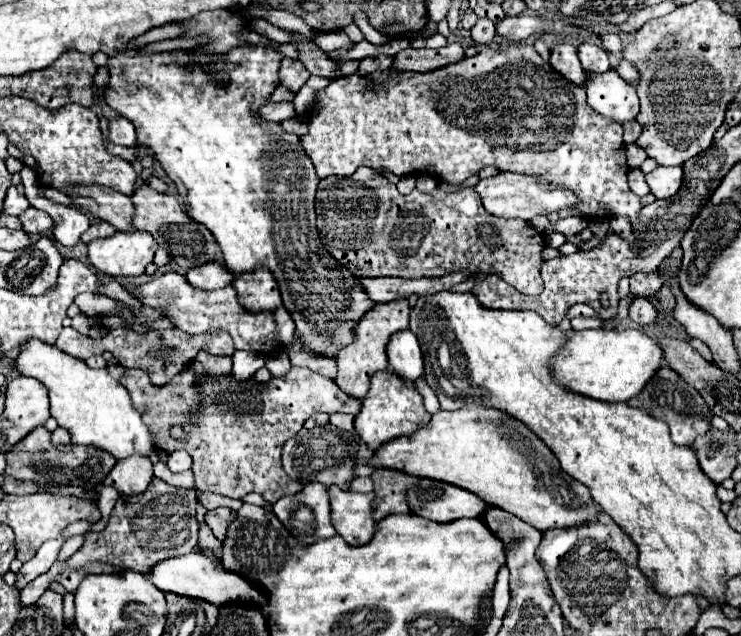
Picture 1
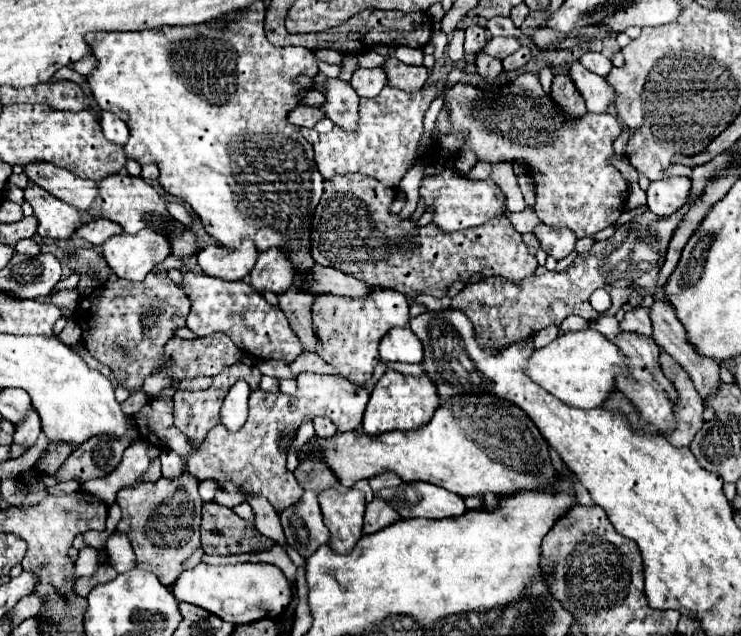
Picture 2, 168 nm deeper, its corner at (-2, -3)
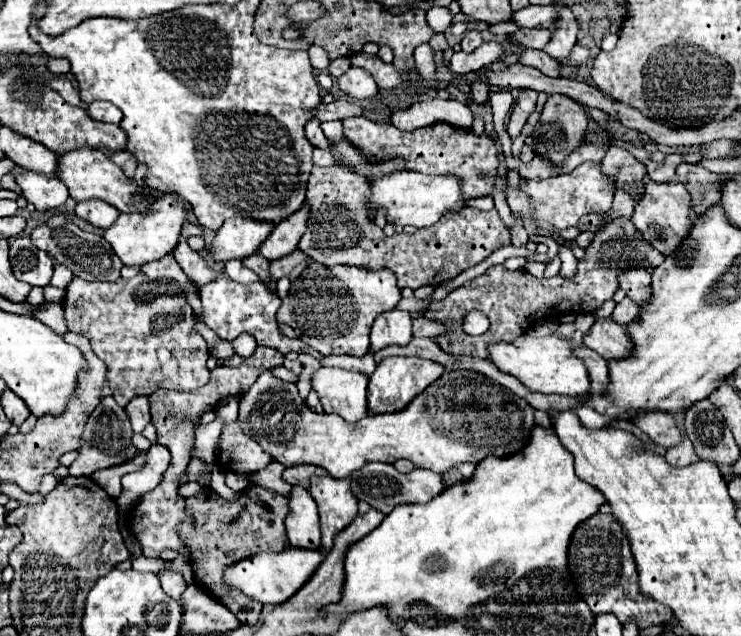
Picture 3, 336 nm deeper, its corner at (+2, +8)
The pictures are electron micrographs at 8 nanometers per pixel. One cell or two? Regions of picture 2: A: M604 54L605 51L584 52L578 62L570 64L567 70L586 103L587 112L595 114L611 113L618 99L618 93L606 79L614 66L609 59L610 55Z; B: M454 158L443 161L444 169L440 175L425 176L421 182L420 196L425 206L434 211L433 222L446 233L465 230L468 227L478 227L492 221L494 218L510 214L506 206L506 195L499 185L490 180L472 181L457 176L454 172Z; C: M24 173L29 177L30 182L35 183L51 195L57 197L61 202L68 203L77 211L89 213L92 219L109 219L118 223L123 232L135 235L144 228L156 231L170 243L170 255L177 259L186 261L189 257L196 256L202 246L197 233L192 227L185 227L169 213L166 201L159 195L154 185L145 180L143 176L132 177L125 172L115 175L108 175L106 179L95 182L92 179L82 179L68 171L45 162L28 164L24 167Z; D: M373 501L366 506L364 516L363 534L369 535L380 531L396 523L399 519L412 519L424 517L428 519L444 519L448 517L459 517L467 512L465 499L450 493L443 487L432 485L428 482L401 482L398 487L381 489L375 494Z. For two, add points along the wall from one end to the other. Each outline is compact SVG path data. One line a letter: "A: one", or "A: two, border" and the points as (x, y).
A: two, border (578, 62), (594, 73), (605, 77)
B: one
C: two, border (98, 182), (97, 197), (90, 213)
D: two, border (375, 496), (383, 498), (402, 517)

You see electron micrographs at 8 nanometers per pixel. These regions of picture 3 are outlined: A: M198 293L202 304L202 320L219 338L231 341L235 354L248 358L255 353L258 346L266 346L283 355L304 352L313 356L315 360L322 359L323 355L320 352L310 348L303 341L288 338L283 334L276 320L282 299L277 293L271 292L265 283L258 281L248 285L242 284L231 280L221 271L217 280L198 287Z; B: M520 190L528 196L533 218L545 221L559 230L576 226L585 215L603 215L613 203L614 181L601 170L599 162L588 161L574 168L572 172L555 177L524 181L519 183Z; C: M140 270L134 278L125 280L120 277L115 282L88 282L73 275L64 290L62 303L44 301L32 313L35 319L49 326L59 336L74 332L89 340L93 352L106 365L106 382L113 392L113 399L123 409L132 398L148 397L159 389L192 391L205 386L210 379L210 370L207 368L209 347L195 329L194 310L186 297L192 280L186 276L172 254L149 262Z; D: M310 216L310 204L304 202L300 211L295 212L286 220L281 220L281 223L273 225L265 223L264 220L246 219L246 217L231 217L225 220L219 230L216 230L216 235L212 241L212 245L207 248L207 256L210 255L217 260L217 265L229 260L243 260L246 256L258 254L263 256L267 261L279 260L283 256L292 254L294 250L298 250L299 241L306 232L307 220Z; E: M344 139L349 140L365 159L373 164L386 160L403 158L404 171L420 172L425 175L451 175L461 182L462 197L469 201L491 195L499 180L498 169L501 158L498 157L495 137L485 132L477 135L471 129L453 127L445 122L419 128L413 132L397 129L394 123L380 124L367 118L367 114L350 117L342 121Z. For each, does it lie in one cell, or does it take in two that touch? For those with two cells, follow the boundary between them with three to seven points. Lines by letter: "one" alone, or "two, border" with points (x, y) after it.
A: two, border (231, 341), (241, 333), (248, 332), (258, 345)
B: one
C: two, border (62, 303), (63, 316), (68, 331)
D: two, border (275, 225), (260, 244), (258, 250)
E: one

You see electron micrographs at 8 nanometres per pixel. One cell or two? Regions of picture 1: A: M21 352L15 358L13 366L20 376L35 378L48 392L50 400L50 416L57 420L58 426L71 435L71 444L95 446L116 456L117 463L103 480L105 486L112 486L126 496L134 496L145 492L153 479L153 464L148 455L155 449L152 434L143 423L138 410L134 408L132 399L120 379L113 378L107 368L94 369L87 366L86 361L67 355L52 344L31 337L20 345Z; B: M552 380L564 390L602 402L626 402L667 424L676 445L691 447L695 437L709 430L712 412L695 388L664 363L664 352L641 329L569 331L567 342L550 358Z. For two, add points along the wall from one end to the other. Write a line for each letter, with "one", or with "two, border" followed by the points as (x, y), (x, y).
A: two, border (147, 456), (140, 453), (132, 453), (125, 458), (117, 460)
B: two, border (665, 364), (653, 374), (638, 393), (625, 401)

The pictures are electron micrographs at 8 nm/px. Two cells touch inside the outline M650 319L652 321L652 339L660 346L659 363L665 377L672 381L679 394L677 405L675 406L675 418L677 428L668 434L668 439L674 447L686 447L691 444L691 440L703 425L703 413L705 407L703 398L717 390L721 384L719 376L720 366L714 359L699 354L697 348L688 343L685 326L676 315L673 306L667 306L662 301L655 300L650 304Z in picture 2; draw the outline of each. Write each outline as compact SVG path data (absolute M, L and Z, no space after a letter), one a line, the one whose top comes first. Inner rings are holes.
M655 300L650 304L650 319L652 321L653 333L652 339L658 346L663 347L667 354L671 355L681 367L684 367L685 372L693 381L693 385L697 388L702 398L707 397L717 390L717 386L721 384L719 376L720 366L714 359L699 354L697 348L691 343L688 343L687 331L685 326L676 315L673 306L667 306L662 301Z
M660 347L659 363L665 377L672 381L679 394L675 406L677 428L672 431L672 434L667 435L669 442L674 447L689 446L704 422L703 398L684 367L681 367L671 355L667 354L663 347Z

